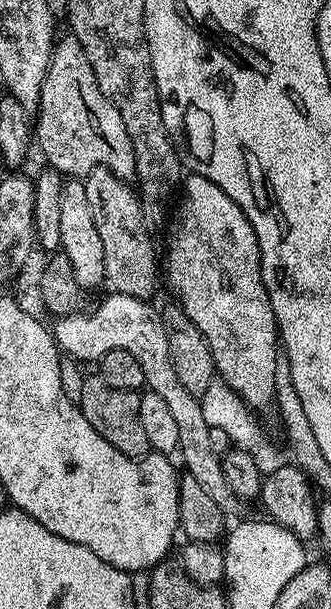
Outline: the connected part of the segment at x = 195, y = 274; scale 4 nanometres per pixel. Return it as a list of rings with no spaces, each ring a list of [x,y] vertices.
[[[189,174],[183,180],[179,199],[174,207],[176,224],[168,235],[168,283],[176,294],[175,302],[202,333],[212,354],[217,376],[223,379],[226,387],[232,389],[253,412],[261,413],[260,411],[266,410],[268,406],[271,408],[276,401],[278,332],[270,297],[260,279],[258,237],[254,237],[254,229],[239,205],[225,191],[218,189],[214,181],[206,177]]]

